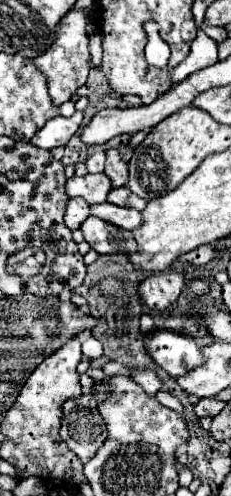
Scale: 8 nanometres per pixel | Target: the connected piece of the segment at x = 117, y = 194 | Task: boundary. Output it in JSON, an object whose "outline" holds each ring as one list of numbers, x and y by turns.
{"outline":[[126,186,120,188,112,188,108,194,108,202,116,204,116,206,128,206,128,208,136,208,136,210,144,210,148,200,136,196,134,192,130,192]]}

